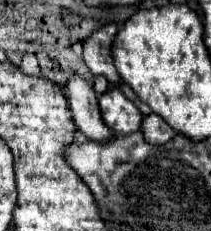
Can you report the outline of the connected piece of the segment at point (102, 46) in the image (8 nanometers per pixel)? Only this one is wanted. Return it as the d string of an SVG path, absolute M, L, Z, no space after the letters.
M112 24L100 28L84 42L84 62L90 68L94 76L104 76L110 84L120 84L118 70L114 68L112 60L112 42L116 36L116 30L110 28Z

